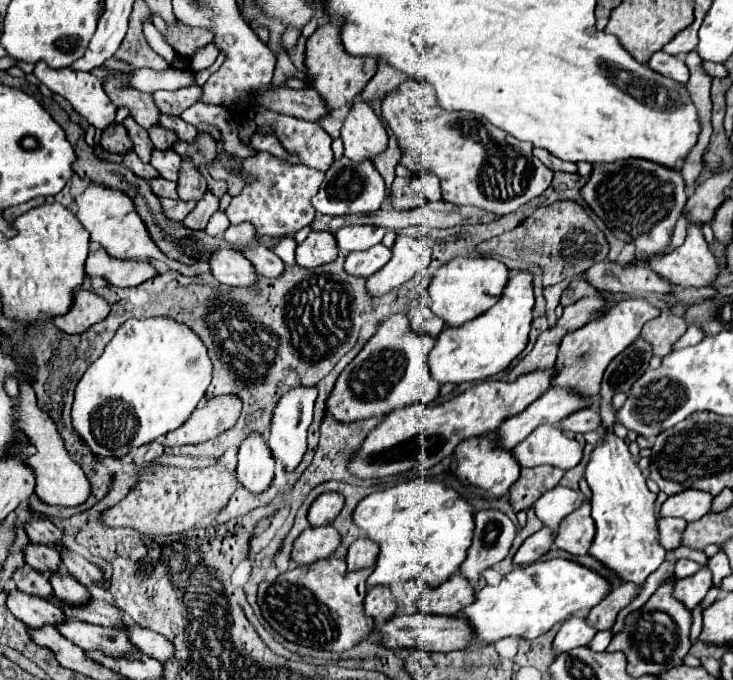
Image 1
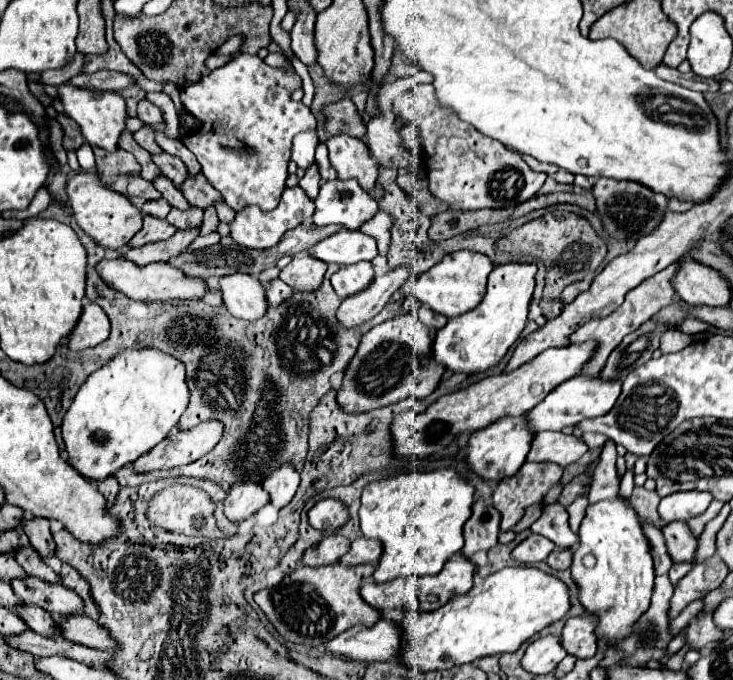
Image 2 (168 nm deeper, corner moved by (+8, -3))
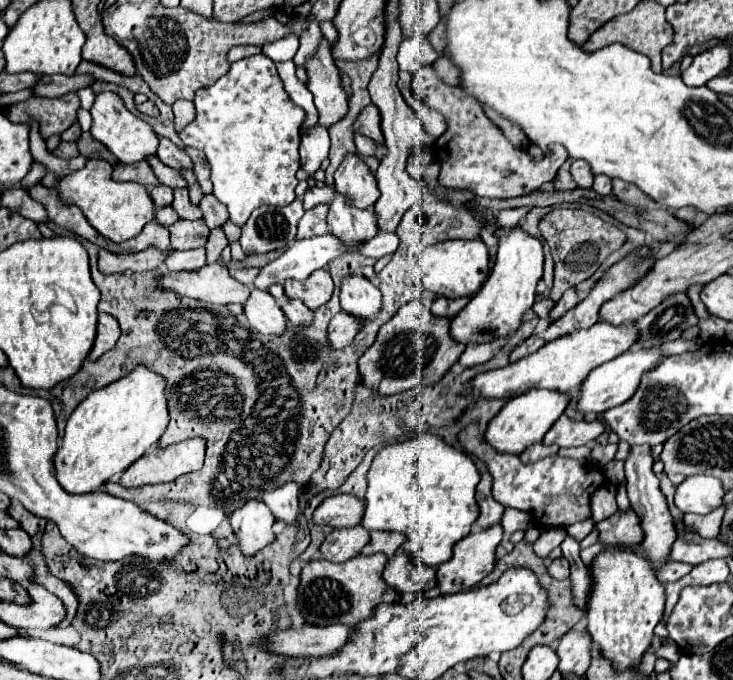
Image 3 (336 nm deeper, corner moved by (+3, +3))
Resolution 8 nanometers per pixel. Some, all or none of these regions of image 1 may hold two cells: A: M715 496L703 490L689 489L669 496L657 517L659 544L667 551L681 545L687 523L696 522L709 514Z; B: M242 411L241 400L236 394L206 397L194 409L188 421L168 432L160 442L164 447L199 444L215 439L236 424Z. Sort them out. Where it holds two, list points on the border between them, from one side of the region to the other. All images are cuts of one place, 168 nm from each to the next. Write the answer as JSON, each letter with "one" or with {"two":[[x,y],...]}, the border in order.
{"A":{"two":[[658,516],[680,517],[686,523]]},"B":"one"}

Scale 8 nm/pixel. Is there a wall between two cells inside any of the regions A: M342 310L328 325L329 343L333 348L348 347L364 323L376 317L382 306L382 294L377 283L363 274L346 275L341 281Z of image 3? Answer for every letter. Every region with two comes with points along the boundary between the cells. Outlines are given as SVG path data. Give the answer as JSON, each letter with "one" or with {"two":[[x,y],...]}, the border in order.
{"A":{"two":[[341,310],[355,314],[365,322]]}}

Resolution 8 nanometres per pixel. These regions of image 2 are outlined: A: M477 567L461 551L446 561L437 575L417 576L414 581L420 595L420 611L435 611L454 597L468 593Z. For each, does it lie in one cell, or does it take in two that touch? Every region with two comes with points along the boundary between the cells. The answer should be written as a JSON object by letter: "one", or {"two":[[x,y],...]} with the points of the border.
{"A":"one"}

